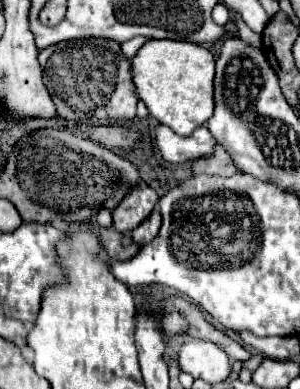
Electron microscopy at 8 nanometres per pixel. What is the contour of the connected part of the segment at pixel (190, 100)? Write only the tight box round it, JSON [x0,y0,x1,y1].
[131,40,215,136]

